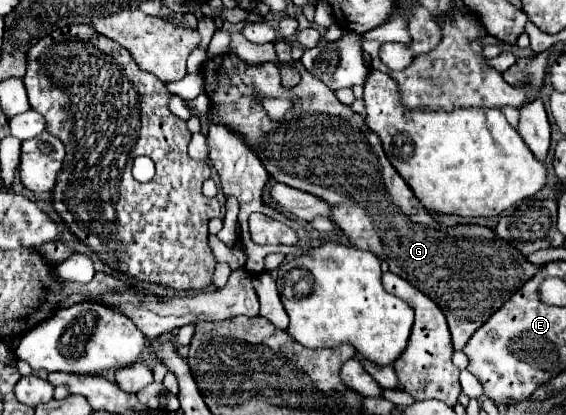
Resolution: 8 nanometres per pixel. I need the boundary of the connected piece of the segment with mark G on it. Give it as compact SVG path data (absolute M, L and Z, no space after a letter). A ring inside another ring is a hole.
M222 55L206 61L200 73L206 81L206 93L212 101L210 119L236 129L248 145L262 159L266 171L288 187L296 187L308 191L332 205L332 219L344 231L352 245L358 249L368 249L380 259L384 259L392 273L400 275L424 295L428 295L446 315L454 349L462 349L470 335L488 321L492 313L496 313L526 281L530 281L544 265L530 263L516 247L508 245L508 241L496 237L490 227L482 225L454 225L444 227L432 221L430 213L406 185L406 181L396 173L392 163L388 161L382 141L376 133L372 133L362 115L354 113L348 105L340 103L334 91L330 91L320 79L312 77L300 63L292 63L296 71L302 75L296 87L286 89L280 79L280 67L276 63L250 65L238 57ZM268 97L300 97L300 103L290 109L284 119L270 121L262 107L262 99Z

